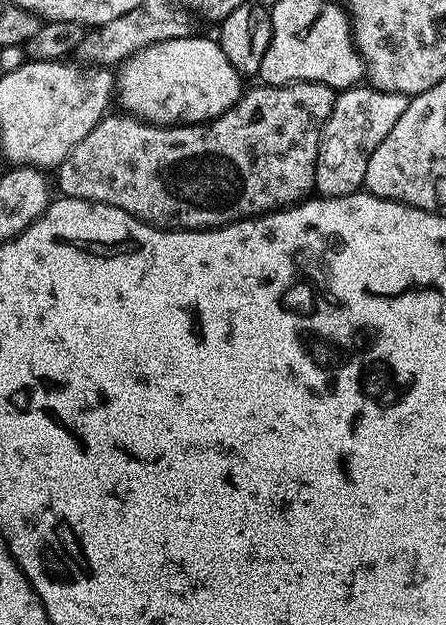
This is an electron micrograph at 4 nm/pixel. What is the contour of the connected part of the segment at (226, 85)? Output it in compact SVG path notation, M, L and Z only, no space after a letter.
M196 35L144 45L120 62L118 69L121 70L115 73L116 103L118 101L125 108L122 110L128 116L150 125L172 127L178 122L208 123L214 117L226 113L243 92L243 78L235 71L235 67L231 67L231 63L227 63L227 55L223 55L220 44L216 40L208 41Z

